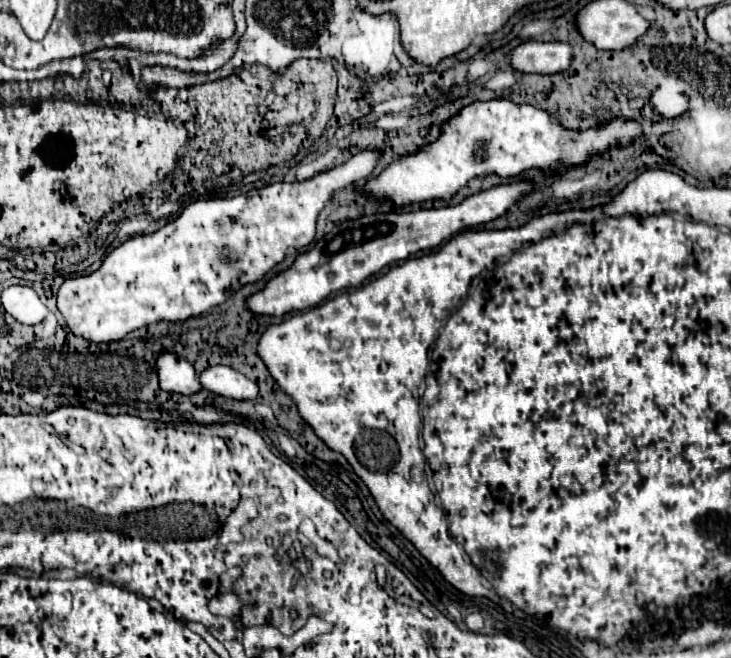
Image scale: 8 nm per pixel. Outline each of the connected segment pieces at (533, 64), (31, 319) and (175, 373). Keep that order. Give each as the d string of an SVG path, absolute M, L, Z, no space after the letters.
M522 42L508 54L510 66L516 72L552 74L562 72L572 62L572 46L564 42Z
M8 286L2 290L4 310L20 324L32 326L46 318L48 308L40 302L38 294L30 286Z
M162 354L156 362L160 388L166 392L178 394L196 394L202 390L202 384L194 372L194 366L176 354Z

